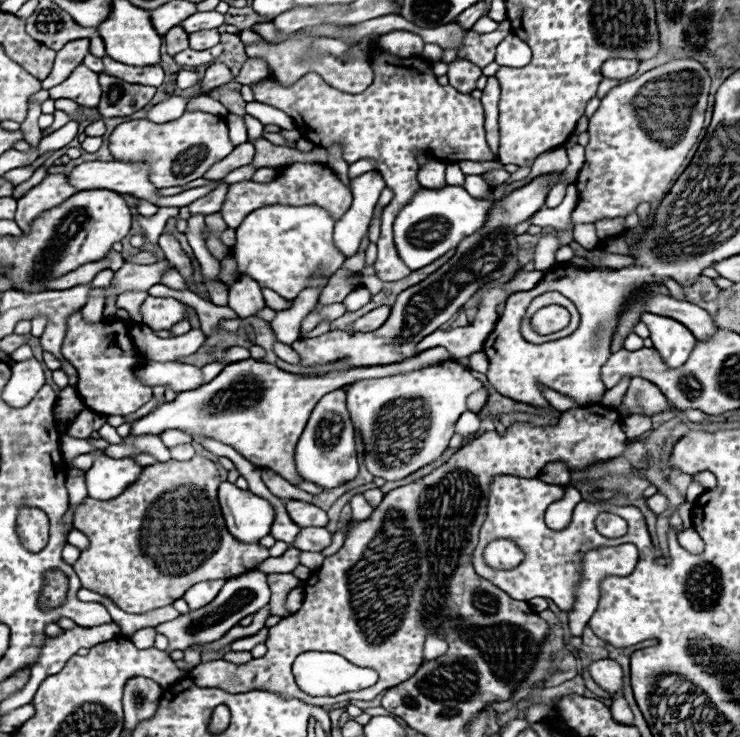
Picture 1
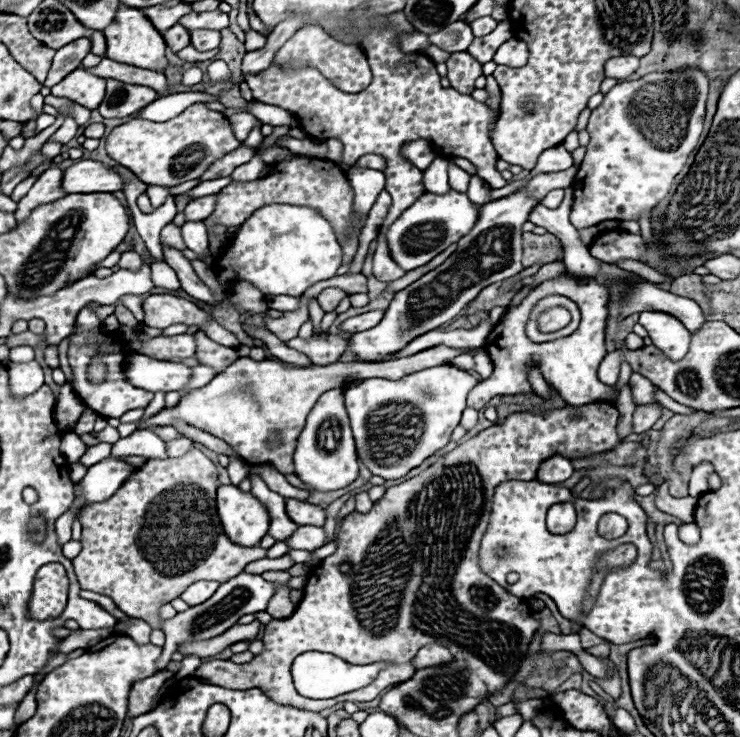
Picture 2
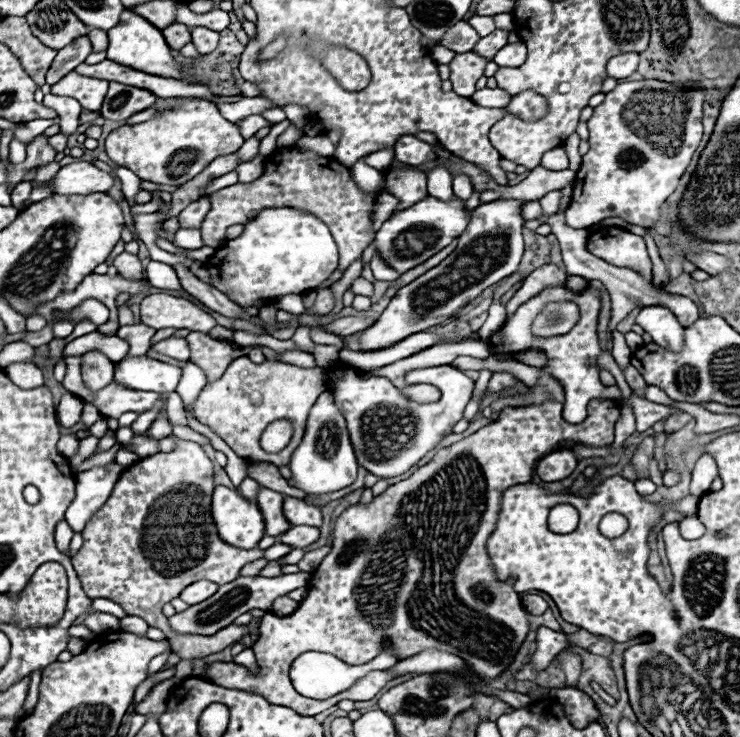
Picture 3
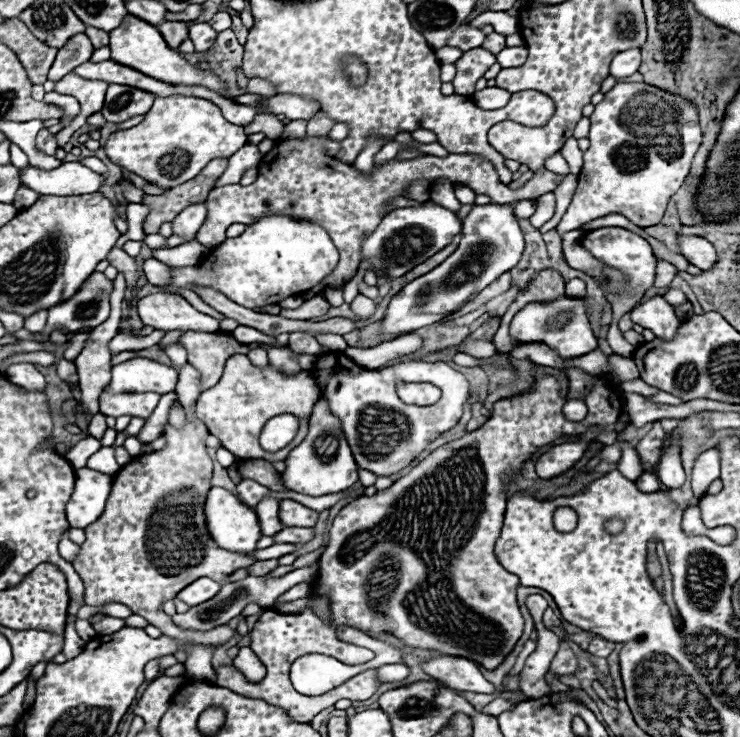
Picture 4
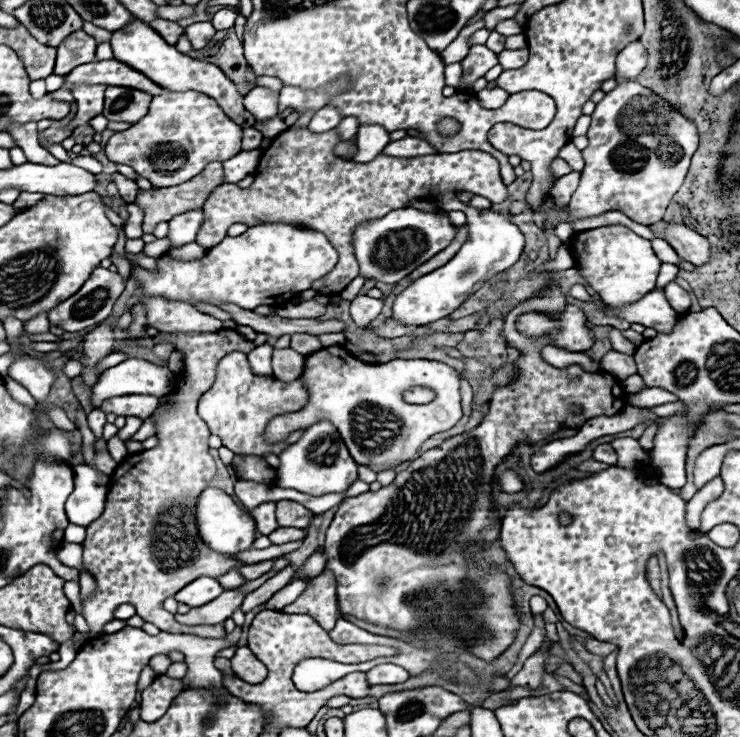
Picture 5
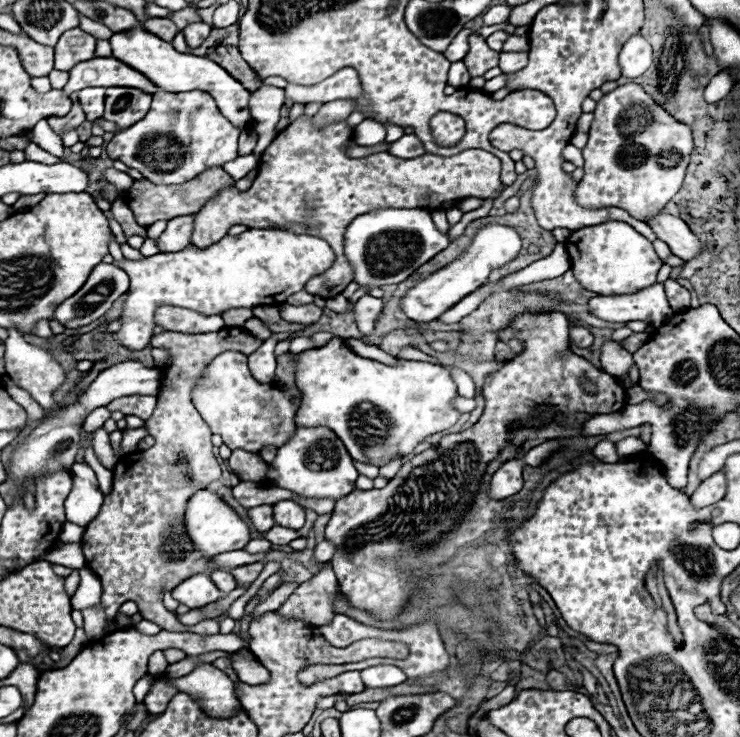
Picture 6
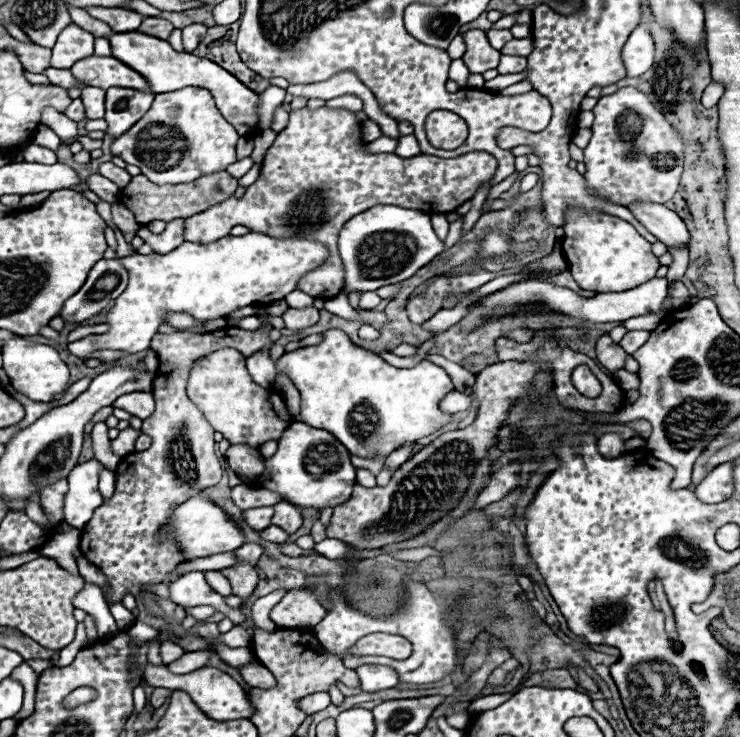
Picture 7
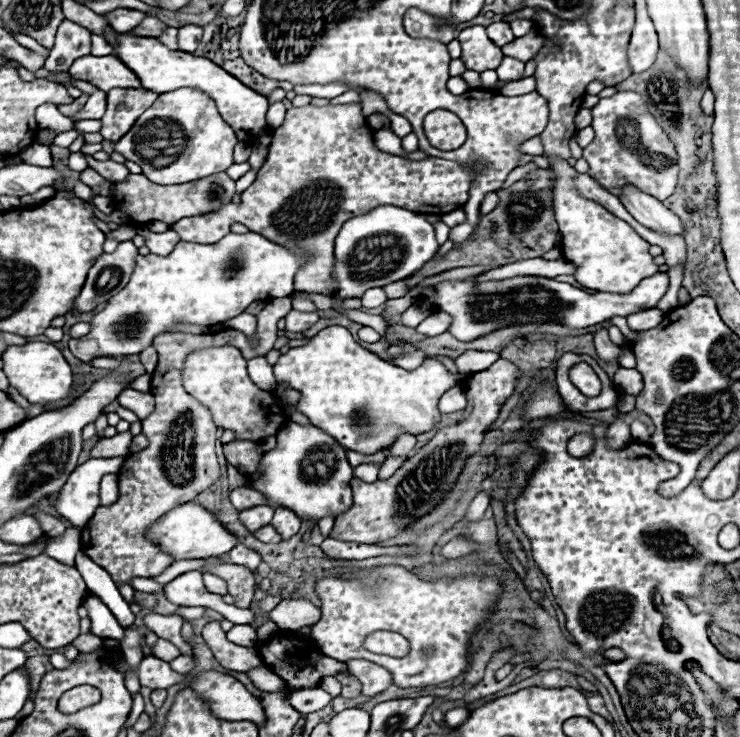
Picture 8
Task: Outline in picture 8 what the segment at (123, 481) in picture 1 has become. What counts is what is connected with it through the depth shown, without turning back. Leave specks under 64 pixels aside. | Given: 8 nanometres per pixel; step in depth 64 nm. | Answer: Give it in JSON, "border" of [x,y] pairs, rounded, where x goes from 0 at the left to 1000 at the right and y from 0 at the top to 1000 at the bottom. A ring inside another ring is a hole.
{"border":[[[170,619],[122,621],[108,630],[76,676],[78,697],[84,697],[97,714],[114,714],[135,687],[135,676],[130,673],[130,651],[135,651],[141,640],[159,643],[168,624]]]}

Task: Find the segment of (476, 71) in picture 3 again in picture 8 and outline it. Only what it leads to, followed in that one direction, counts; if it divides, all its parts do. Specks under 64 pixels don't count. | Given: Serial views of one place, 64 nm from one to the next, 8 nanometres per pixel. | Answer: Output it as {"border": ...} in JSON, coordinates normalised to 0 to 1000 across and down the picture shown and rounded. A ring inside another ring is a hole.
{"border":[[[635,35],[619,46],[619,57],[624,62],[622,81],[632,95],[654,98],[670,95],[681,79],[678,68],[657,49],[654,35]]]}

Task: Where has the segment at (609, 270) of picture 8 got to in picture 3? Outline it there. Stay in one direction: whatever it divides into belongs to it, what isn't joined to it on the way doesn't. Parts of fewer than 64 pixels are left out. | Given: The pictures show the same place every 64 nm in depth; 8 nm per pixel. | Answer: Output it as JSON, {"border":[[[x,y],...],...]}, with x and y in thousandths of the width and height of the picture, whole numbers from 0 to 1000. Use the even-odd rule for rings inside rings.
{"border":[[[811,309],[795,320],[795,339],[816,355],[857,366],[873,383],[881,383],[881,355],[870,323],[843,309]]]}

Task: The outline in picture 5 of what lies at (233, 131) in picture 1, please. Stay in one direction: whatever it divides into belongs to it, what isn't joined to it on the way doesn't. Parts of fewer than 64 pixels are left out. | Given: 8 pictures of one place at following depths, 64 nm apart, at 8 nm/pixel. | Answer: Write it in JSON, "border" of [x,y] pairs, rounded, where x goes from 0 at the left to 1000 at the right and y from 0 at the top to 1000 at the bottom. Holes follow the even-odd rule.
{"border":[[[373,157],[373,160],[368,160],[365,166],[343,168],[343,174],[346,174],[346,176],[351,176],[354,182],[359,182],[362,187],[373,187],[373,185],[376,185],[376,182],[381,182],[389,171],[384,168],[384,163],[381,163],[381,160],[376,160],[376,157]]]}

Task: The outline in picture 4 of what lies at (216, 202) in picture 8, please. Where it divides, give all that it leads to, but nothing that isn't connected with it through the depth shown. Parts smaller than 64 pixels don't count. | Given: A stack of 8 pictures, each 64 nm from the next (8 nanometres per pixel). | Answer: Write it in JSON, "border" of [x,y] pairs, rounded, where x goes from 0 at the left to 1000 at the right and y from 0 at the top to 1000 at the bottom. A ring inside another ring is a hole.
{"border":[[[292,214],[265,242],[243,252],[235,252],[214,266],[195,263],[192,277],[203,282],[203,290],[197,293],[197,301],[195,301],[195,315],[211,318],[222,301],[230,301],[249,282],[276,274],[281,261],[289,255],[295,239],[300,239],[300,233],[305,231],[305,223],[308,223],[305,214]]]}

